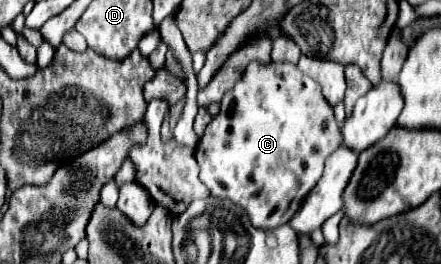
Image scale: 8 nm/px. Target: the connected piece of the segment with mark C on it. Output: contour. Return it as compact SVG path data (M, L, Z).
M251 63L243 79L223 95L221 111L211 119L203 137L195 147L201 167L201 181L213 197L231 199L241 205L255 227L271 229L289 223L307 193L315 187L323 173L325 159L339 147L339 127L331 105L323 99L319 83L303 75L291 63Z

